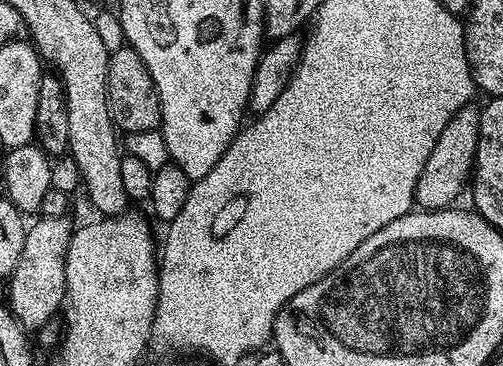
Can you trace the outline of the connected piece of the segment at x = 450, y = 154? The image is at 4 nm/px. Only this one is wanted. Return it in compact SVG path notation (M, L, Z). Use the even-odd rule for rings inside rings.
M467 105L455 113L454 119L443 128L416 188L417 204L426 211L449 208L469 182L475 164L477 141L480 134L479 110Z

